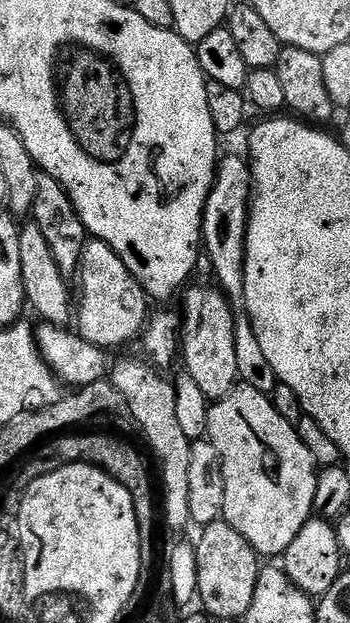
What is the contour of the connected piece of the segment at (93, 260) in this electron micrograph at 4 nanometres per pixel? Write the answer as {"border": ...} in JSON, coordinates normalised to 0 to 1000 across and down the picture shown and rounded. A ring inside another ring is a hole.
{"border":[[[249,384],[217,449],[234,454],[234,477],[217,482],[217,531],[263,555],[294,562],[371,552],[403,541],[420,518],[423,477],[400,453],[354,427],[354,421],[294,385]]]}

